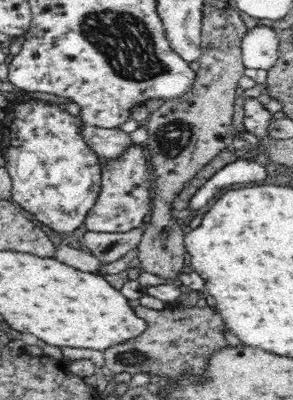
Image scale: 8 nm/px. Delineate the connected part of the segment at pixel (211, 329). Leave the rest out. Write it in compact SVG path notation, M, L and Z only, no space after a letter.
M140 304L134 308L134 312L147 322L147 329L143 334L102 351L105 366L114 373L127 372L133 375L150 371L151 375L167 377L169 382L174 382L187 372L189 376L199 380L204 377L207 357L215 349L229 347L225 340L225 330L228 329L217 309L213 311L208 306L201 308L197 305L188 308L167 305L161 310L155 310Z

